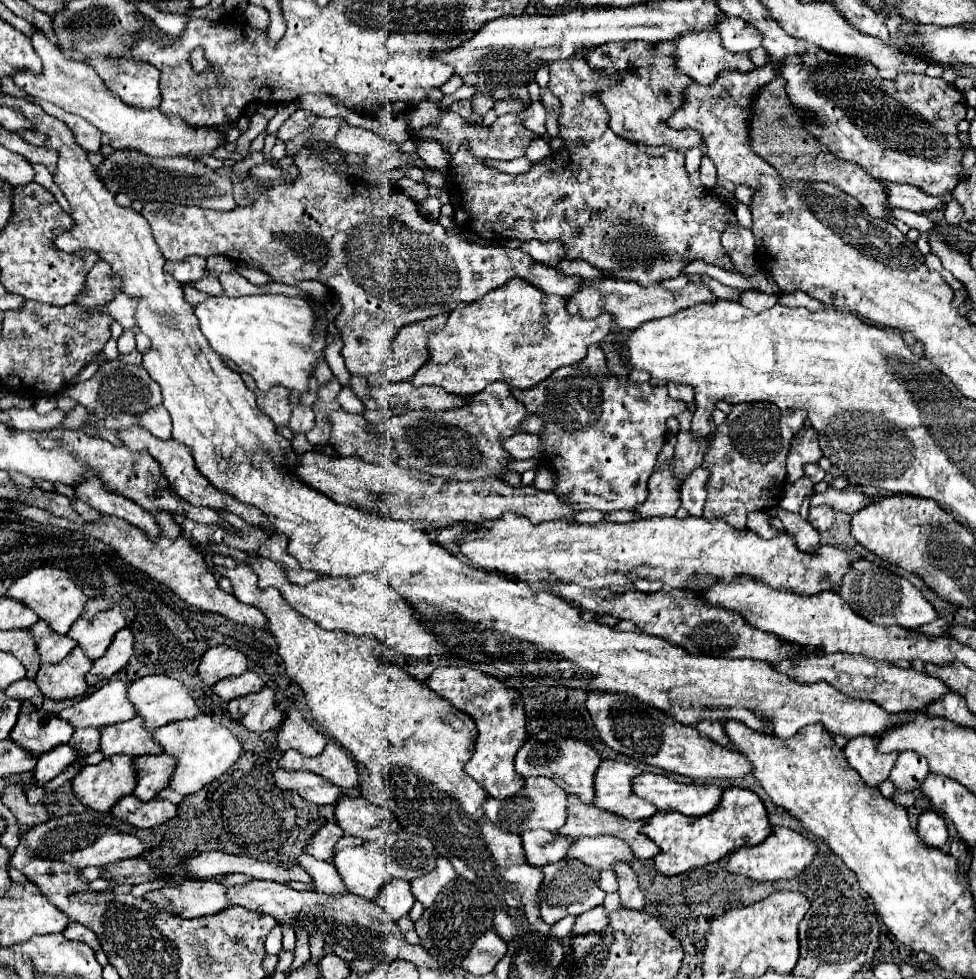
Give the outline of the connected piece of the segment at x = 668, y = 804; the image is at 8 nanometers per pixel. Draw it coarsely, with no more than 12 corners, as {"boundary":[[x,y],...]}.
{"boundary":[[648,772],[634,790],[658,810],[704,816],[722,798],[714,784]]}

